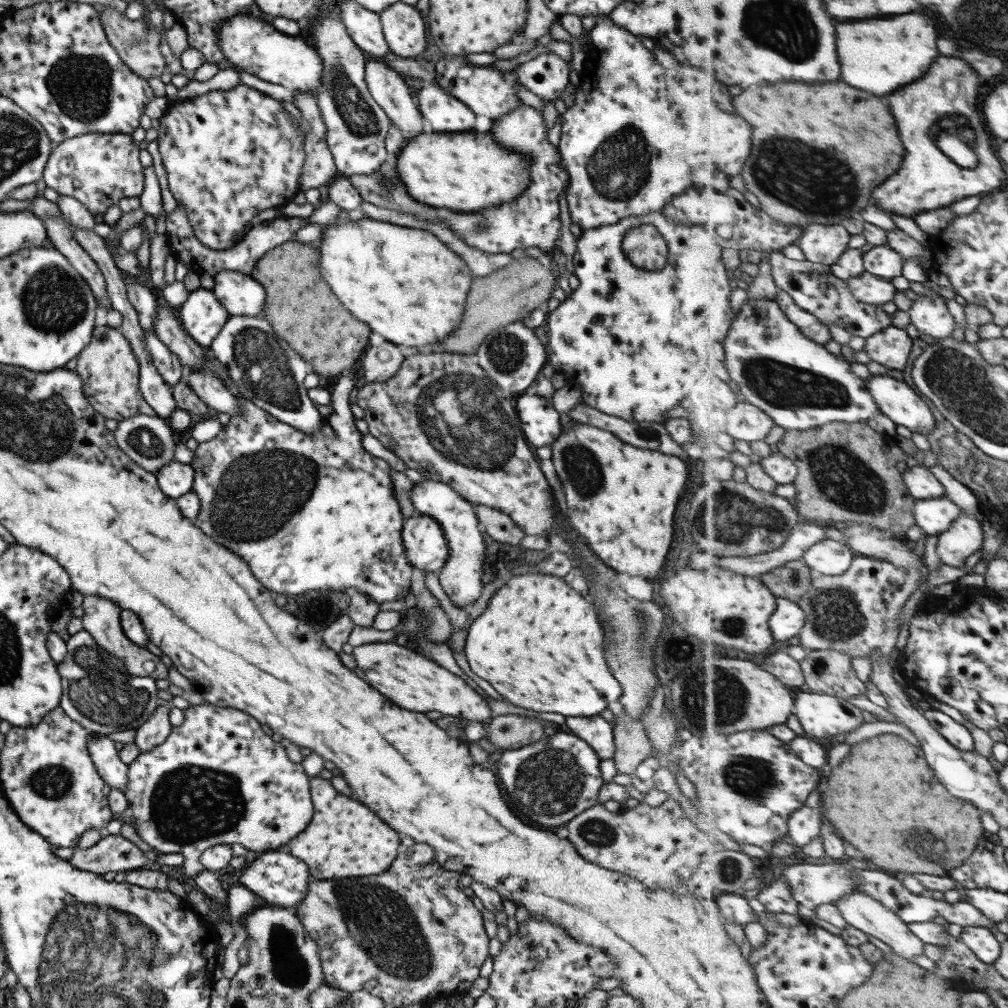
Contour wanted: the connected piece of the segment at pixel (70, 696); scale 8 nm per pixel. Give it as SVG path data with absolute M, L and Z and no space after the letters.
M81 629L65 642L67 654L56 663L61 681L58 708L89 734L109 734L121 730L139 729L157 709L160 701L155 680L146 676L129 675L121 659L111 655Z

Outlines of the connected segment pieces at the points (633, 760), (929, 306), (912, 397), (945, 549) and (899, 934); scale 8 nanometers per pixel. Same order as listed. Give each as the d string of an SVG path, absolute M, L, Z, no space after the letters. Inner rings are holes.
M623 710L615 714L612 724L615 753L612 759L619 774L633 775L635 767L651 754L651 745L638 720L632 720Z
M919 296L908 310L910 322L919 333L931 336L934 341L953 336L958 327L943 298Z
M872 375L868 382L869 392L879 408L895 424L924 435L935 429L929 404L913 390L912 385L887 375Z
M962 514L948 531L938 535L936 554L945 564L963 567L967 558L982 548L983 538L981 516Z
M857 891L837 899L833 905L837 906L838 911L850 926L878 938L903 958L913 960L915 956L924 955L923 948L925 948L925 942L915 932L911 932L909 924L901 916L887 908L884 904L881 904L881 901L875 900L872 896Z

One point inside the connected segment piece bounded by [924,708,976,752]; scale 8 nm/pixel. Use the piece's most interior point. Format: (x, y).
(957, 734)

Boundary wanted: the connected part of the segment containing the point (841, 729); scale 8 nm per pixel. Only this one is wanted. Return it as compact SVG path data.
M801 691L797 695L794 715L810 738L846 734L865 723L863 710L846 699L813 692Z

